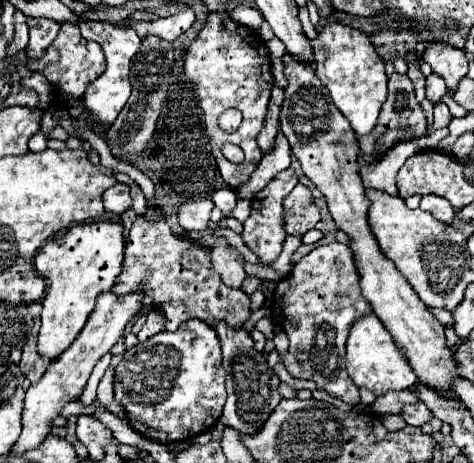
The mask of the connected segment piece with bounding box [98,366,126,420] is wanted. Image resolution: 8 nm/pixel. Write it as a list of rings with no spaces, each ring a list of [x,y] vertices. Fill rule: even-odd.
[[[110,366],[110,368],[106,370],[106,374],[104,374],[104,378],[100,380],[100,386],[98,386],[98,402],[100,402],[108,412],[112,412],[112,414],[118,416],[120,420],[124,420],[126,414],[124,414],[122,404],[114,400],[112,384],[114,384],[114,366]]]

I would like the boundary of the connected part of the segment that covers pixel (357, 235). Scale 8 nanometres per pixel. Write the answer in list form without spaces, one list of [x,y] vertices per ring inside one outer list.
[[[284,54],[284,74],[288,78],[286,100],[280,112],[282,132],[288,138],[294,156],[300,160],[304,174],[316,184],[316,188],[326,196],[328,210],[334,218],[338,230],[348,234],[350,250],[356,258],[356,270],[360,276],[360,290],[362,296],[372,304],[374,314],[382,320],[388,332],[394,336],[396,344],[402,348],[404,356],[408,358],[410,366],[414,368],[416,376],[430,388],[438,392],[452,394],[452,376],[456,374],[456,360],[452,358],[452,350],[446,344],[444,328],[438,320],[430,314],[424,306],[420,296],[410,288],[408,280],[396,270],[394,262],[388,260],[376,238],[368,226],[368,208],[370,200],[364,194],[364,186],[358,176],[358,140],[342,116],[342,112],[332,104],[328,90],[316,78],[314,68],[310,64],[298,62],[292,56]]]

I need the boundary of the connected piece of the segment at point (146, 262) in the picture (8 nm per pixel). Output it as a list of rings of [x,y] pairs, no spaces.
[[[138,216],[130,228],[124,268],[112,292],[116,296],[126,296],[138,290],[148,294],[154,306],[166,316],[166,330],[178,330],[182,322],[192,318],[204,320],[212,328],[218,322],[226,322],[230,328],[240,330],[250,318],[250,298],[242,290],[222,284],[220,274],[212,268],[210,250],[194,240],[174,236],[164,218],[146,220]]]

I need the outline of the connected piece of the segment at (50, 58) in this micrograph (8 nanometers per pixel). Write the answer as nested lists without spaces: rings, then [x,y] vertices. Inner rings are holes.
[[[62,22],[60,24],[60,32],[54,38],[54,42],[46,48],[44,56],[38,60],[30,60],[26,62],[26,68],[30,72],[40,72],[48,78],[48,82],[54,88],[56,94],[56,104],[58,106],[66,106],[68,100],[80,100],[88,88],[88,84],[92,84],[104,70],[106,70],[106,60],[102,54],[100,44],[86,40],[80,36],[80,28],[72,22]]]

